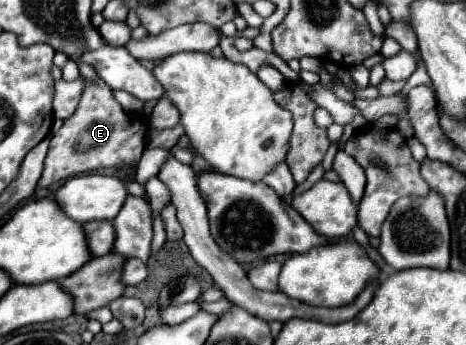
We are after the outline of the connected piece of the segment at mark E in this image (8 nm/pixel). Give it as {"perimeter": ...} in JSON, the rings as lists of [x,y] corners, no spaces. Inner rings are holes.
{"perimeter":[[[79,76],[79,80],[83,80],[85,84],[81,102],[75,114],[67,118],[63,126],[51,136],[49,152],[45,158],[45,170],[39,180],[41,188],[99,168],[115,168],[115,166],[133,168],[137,166],[145,150],[143,146],[143,136],[147,132],[145,120],[137,116],[137,122],[131,122],[131,116],[115,100],[113,90],[105,82],[101,82],[101,76],[97,76],[95,80]]]}

